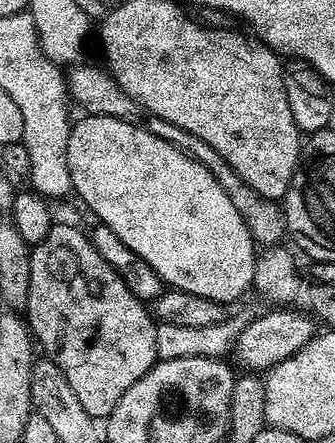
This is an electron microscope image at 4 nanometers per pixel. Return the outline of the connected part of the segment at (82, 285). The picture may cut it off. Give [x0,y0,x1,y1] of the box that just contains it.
[24,225,159,420]

